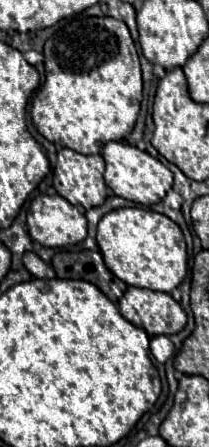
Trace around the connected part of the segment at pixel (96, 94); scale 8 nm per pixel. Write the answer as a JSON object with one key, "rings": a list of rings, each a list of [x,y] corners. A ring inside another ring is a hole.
{"rings":[[[75,17],[45,41],[45,83],[31,101],[31,121],[37,131],[61,147],[83,155],[93,155],[109,141],[123,141],[139,115],[143,85],[139,55],[127,25],[113,17]]]}

